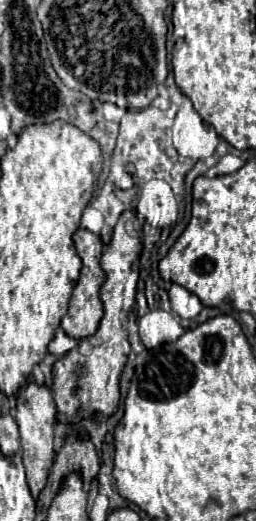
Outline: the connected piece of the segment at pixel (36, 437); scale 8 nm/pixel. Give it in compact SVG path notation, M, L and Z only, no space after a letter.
M29 382L27 388L17 396L17 424L21 432L21 448L23 448L23 466L27 470L27 484L31 490L31 496L37 500L39 492L47 484L47 474L51 472L53 460L55 460L55 448L53 448L53 426L55 426L55 404L51 398L51 390L47 386L37 386L35 382Z

